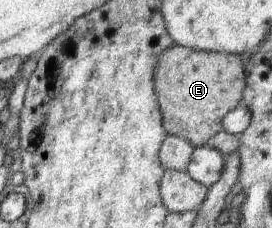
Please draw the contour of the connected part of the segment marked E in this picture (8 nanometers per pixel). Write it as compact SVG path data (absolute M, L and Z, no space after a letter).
M183 46L167 48L155 67L153 84L159 112L167 135L175 135L191 142L193 146L204 145L224 128L229 112L243 98L246 87L244 57L237 54L189 50Z

